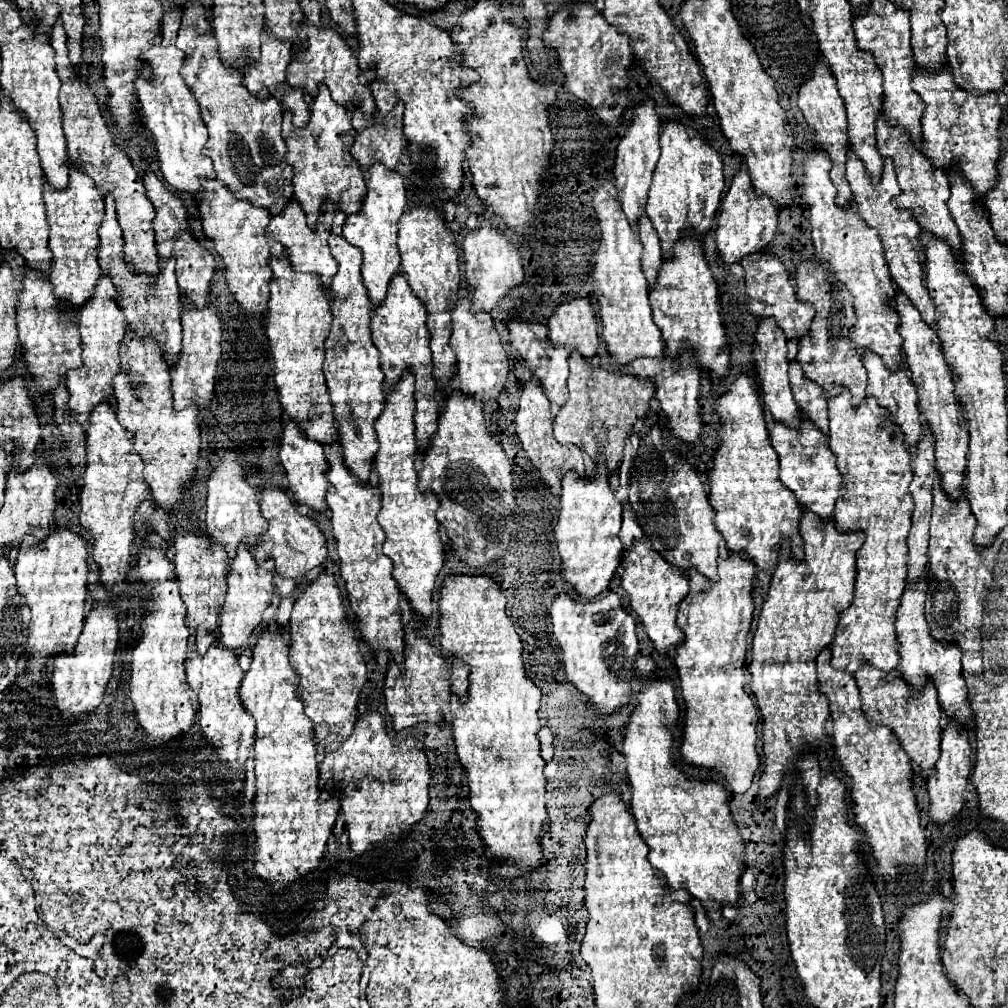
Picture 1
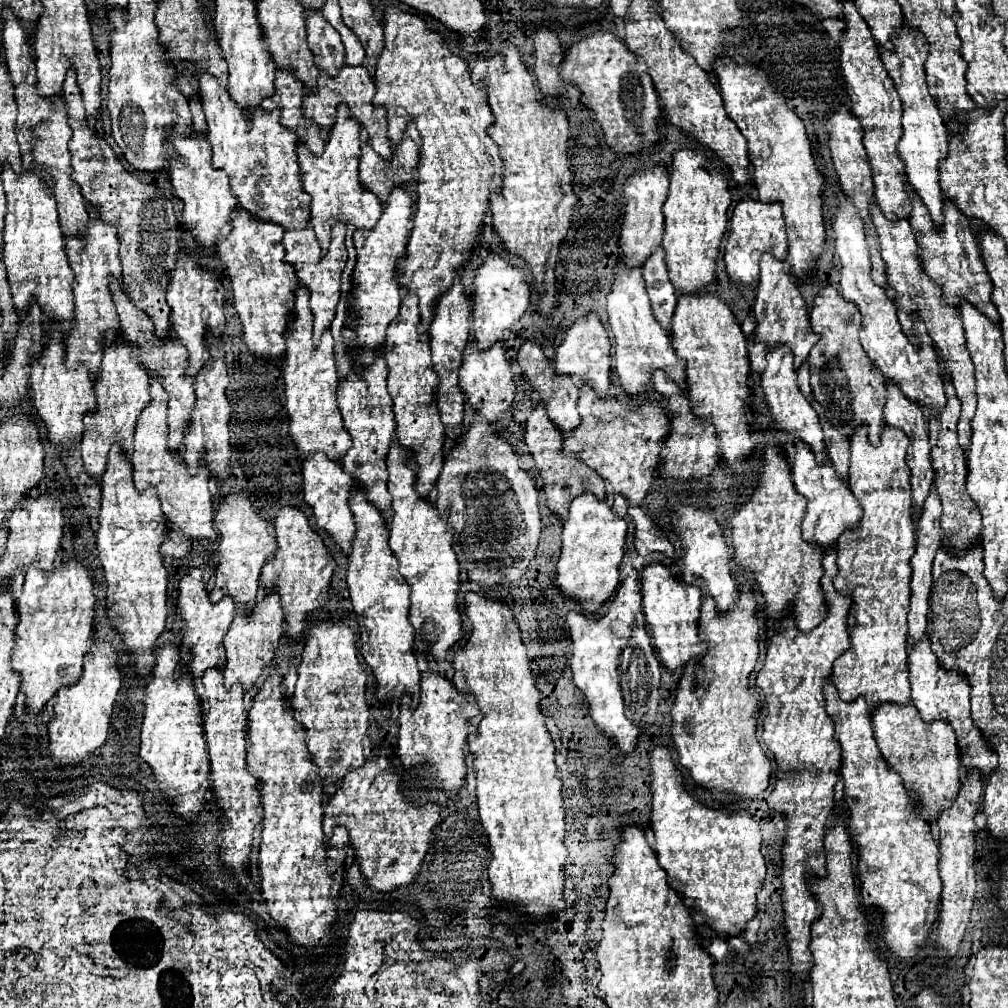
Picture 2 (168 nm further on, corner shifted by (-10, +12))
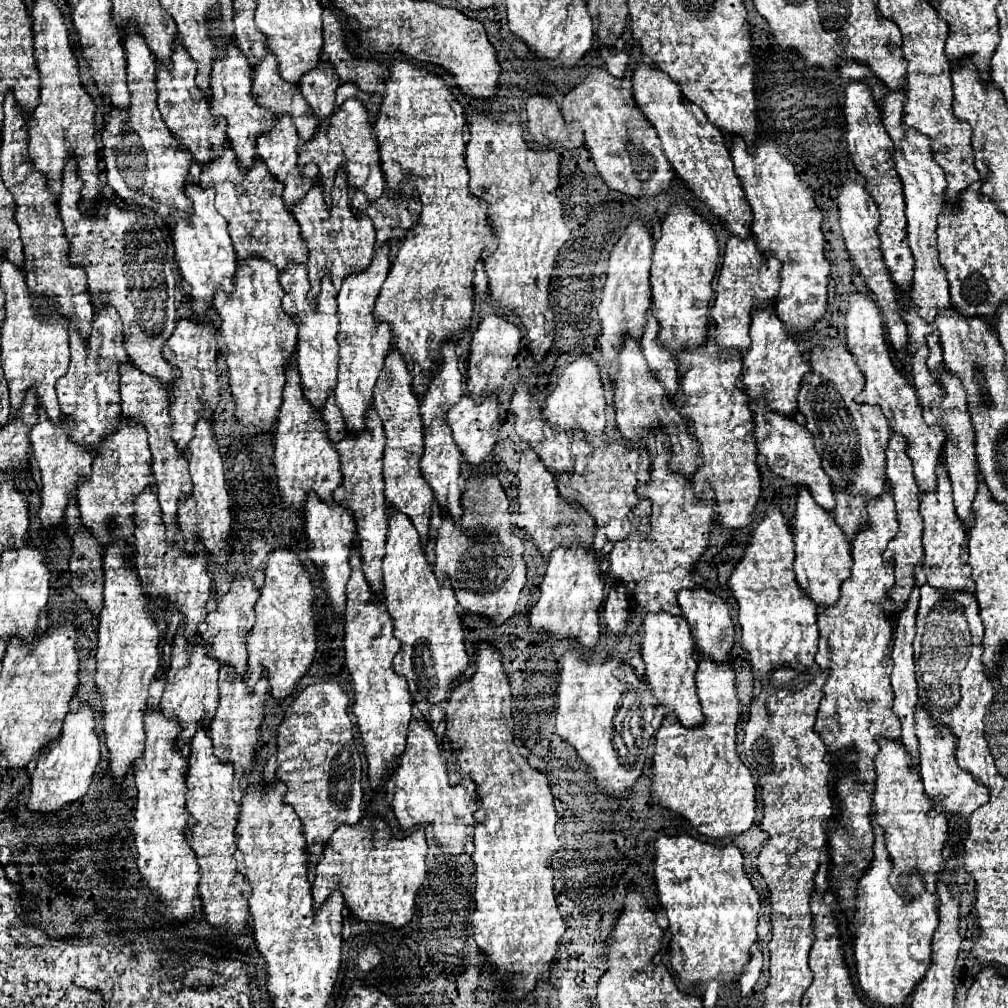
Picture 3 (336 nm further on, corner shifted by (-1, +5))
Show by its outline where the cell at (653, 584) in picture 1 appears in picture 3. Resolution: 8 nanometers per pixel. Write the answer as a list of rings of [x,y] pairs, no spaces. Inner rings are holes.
[[[647,613],[643,621],[643,643],[641,643],[641,657],[645,661],[645,677],[653,687],[653,695],[657,703],[665,707],[665,713],[677,715],[683,725],[697,725],[703,721],[701,705],[697,699],[695,687],[695,643],[691,637],[689,623],[683,615],[669,615],[669,613]]]

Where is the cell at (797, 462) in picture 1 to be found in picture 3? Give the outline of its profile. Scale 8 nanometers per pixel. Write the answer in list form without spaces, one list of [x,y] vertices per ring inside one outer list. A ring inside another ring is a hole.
[[[807,487],[797,489],[797,505],[793,515],[793,541],[795,541],[793,571],[799,585],[819,607],[833,605],[839,599],[839,587],[843,579],[847,579],[851,571],[851,543],[843,527],[833,519],[833,515],[815,503]]]

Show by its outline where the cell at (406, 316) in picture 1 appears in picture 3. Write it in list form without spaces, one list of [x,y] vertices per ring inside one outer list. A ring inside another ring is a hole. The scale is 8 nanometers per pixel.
[[[395,347],[387,353],[385,365],[375,383],[373,405],[383,421],[383,429],[387,437],[385,457],[383,457],[385,499],[391,503],[391,507],[399,509],[413,521],[415,529],[421,535],[421,543],[425,547],[427,535],[429,535],[433,489],[429,487],[425,477],[421,477],[421,471],[419,471],[419,461],[423,451],[423,419],[419,413],[419,397],[413,393],[413,377],[407,371],[403,355]]]

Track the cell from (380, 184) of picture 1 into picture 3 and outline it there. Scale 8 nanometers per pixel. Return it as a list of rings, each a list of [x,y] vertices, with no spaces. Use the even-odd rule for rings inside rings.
[[[385,241],[373,255],[371,265],[363,269],[361,273],[351,273],[339,293],[337,293],[337,317],[339,317],[339,333],[337,333],[337,343],[339,343],[339,371],[337,371],[337,387],[335,387],[335,397],[337,397],[337,407],[343,413],[345,425],[351,431],[361,431],[365,427],[363,417],[365,409],[371,403],[373,387],[377,381],[377,375],[381,373],[383,359],[389,351],[391,343],[391,327],[389,323],[377,321],[373,315],[373,305],[379,295],[381,283],[385,281],[385,275],[389,271],[389,251],[391,245]]]

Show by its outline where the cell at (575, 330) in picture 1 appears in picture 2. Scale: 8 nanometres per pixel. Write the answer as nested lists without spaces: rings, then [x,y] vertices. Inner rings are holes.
[[[588,314],[582,320],[578,320],[572,328],[566,330],[566,338],[562,346],[558,348],[556,356],[556,370],[560,376],[572,376],[576,378],[576,386],[582,388],[584,384],[592,386],[598,396],[606,396],[610,388],[610,372],[612,372],[612,352],[610,352],[610,340],[608,334],[598,320],[598,316]]]

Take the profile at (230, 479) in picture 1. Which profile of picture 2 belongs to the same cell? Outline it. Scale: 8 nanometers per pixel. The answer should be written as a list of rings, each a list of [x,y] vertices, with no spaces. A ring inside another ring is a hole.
[[[240,492],[232,494],[222,500],[214,524],[218,528],[218,566],[216,566],[216,588],[210,594],[214,602],[218,602],[222,596],[230,596],[236,604],[246,606],[246,614],[250,614],[256,594],[258,594],[258,578],[262,572],[262,566],[274,558],[276,552],[276,540],[268,528],[268,522],[258,516],[258,512],[252,506],[252,500]]]

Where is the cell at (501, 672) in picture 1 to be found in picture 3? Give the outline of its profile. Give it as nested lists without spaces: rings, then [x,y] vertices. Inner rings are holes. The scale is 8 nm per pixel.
[[[479,641],[479,649],[477,649],[477,663],[475,663],[475,673],[469,681],[465,683],[459,683],[453,693],[451,693],[451,699],[447,701],[447,737],[451,741],[451,747],[455,751],[455,761],[453,761],[453,769],[455,769],[455,775],[469,775],[473,781],[475,781],[475,803],[477,803],[477,811],[475,811],[475,835],[473,835],[473,843],[475,843],[475,851],[473,851],[473,861],[475,861],[475,879],[477,879],[477,885],[475,885],[475,911],[473,911],[473,931],[475,931],[475,943],[477,947],[489,957],[489,963],[503,971],[507,975],[507,985],[509,989],[515,993],[515,997],[525,997],[527,991],[531,991],[537,983],[537,979],[547,979],[547,969],[549,969],[549,963],[553,961],[555,957],[555,951],[557,951],[557,945],[559,945],[559,939],[561,935],[565,933],[567,925],[557,909],[557,903],[555,903],[555,891],[553,891],[553,859],[557,855],[557,851],[561,849],[561,841],[555,833],[555,825],[559,821],[557,817],[557,811],[553,807],[553,793],[551,793],[551,787],[549,787],[549,781],[547,777],[529,765],[527,757],[519,753],[519,747],[515,743],[515,735],[513,735],[513,713],[511,713],[511,681],[505,673],[505,667],[503,667],[503,657],[501,653],[487,641]]]

